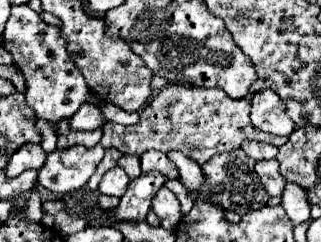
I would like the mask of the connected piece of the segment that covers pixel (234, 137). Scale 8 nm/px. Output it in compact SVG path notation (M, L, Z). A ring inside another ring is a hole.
M169 84L165 90L159 90L155 98L141 110L141 118L133 126L123 126L115 122L105 122L103 126L103 148L117 148L123 154L141 156L147 150L159 152L183 152L199 164L209 162L213 156L241 148L243 142L256 140L281 147L288 137L273 136L257 130L249 120L251 102L247 98L235 100L229 98L223 90L207 90L193 86Z

